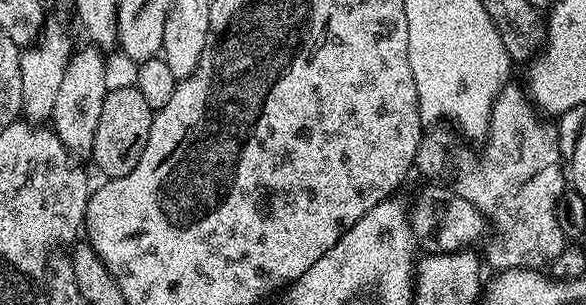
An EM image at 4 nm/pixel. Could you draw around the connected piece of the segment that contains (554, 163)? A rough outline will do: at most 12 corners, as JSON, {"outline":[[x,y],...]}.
{"outline":[[506,85],[482,156],[452,182],[491,228],[498,271],[568,244],[558,128]]}

